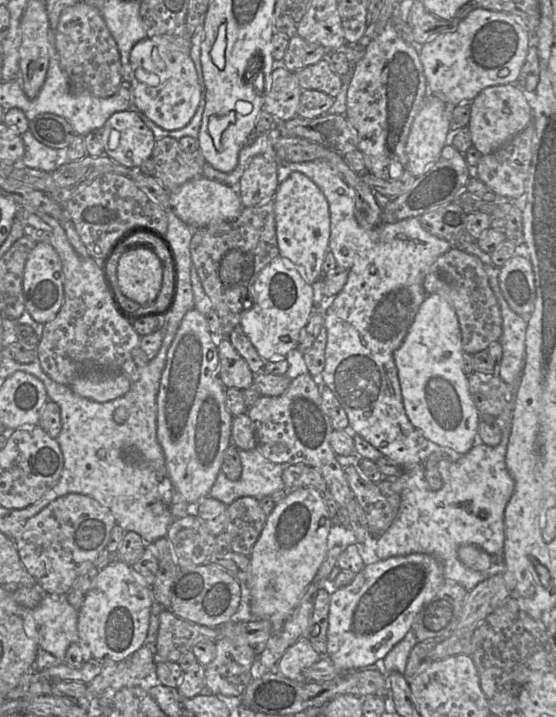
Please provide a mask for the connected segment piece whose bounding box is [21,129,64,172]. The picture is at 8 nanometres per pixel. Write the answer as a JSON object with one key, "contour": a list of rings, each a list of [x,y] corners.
{"contour":[[[29,129],[21,137],[25,145],[25,154],[21,159],[21,164],[45,172],[52,172],[62,165],[64,150],[45,146],[33,136]]]}

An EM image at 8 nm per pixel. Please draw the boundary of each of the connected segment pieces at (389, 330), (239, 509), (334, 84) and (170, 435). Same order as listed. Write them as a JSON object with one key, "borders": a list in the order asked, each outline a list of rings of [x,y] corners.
{"borders":[[[[307,161],[286,163],[294,172],[298,171],[311,179],[323,192],[329,205],[331,234],[329,250],[333,253],[338,266],[349,270],[347,281],[342,290],[329,301],[324,315],[324,327],[327,331],[325,348],[325,367],[315,382],[327,386],[344,409],[349,426],[357,435],[396,462],[402,468],[402,474],[393,479],[393,489],[400,493],[399,512],[391,526],[377,538],[377,556],[380,560],[395,556],[423,553],[434,556],[443,568],[446,582],[462,585],[467,591],[492,576],[492,571],[474,571],[464,566],[458,558],[457,550],[461,545],[472,544],[493,556],[502,556],[505,542],[504,512],[513,496],[515,483],[506,466],[506,451],[512,428],[515,397],[520,380],[509,383],[510,400],[497,417],[501,426],[502,438],[498,445],[488,446],[479,440],[457,460],[442,458],[437,463],[443,486],[434,491],[425,478],[425,462],[429,458],[429,449],[417,449],[412,433],[417,430],[406,415],[397,367],[393,353],[402,344],[407,331],[427,297],[423,288],[424,277],[436,259],[451,247],[465,247],[465,243],[450,243],[432,235],[423,228],[418,217],[409,217],[394,223],[381,223],[371,230],[365,230],[356,221],[354,215],[354,190],[350,188],[330,167],[326,161]]],[[[241,497],[229,504],[225,531],[231,536],[231,551],[250,556],[266,519],[259,500],[254,497]]],[[[326,59],[293,73],[296,74],[302,90],[321,91],[333,98],[341,90],[342,78],[330,69]]],[[[195,308],[183,317],[168,349],[157,404],[157,440],[164,458],[167,476],[178,500],[197,505],[209,492],[221,470],[224,451],[231,445],[233,416],[226,408],[225,386],[218,377],[219,357],[217,340],[210,333],[206,318]]]]}

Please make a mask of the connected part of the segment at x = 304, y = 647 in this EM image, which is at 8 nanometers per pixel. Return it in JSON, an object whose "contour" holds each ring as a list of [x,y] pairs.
{"contour":[[[302,636],[284,652],[276,670],[288,679],[304,681],[302,671],[316,663],[320,657],[309,639]]]}

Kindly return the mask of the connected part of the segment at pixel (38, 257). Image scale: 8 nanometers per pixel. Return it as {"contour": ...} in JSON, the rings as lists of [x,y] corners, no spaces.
{"contour":[[[38,242],[27,256],[22,280],[25,309],[38,323],[52,320],[60,310],[64,299],[63,272],[60,258],[47,242]]]}

